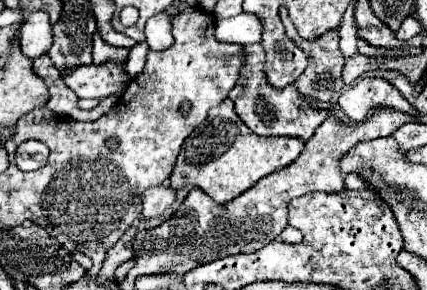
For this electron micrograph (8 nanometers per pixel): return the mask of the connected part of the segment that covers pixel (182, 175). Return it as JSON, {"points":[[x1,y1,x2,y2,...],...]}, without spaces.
{"points":[[230,99,208,111,208,117,192,131,182,145,178,163,170,177,172,189,196,187,208,193,216,203,228,203,248,191,262,177,280,171,296,161,302,153,304,141,296,137,260,137,254,135,236,115]]}

